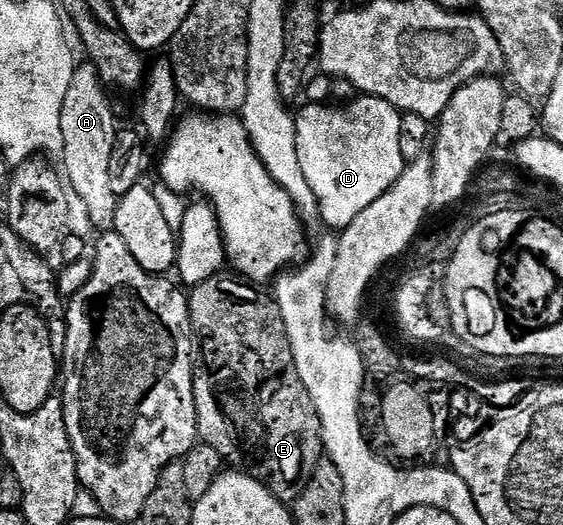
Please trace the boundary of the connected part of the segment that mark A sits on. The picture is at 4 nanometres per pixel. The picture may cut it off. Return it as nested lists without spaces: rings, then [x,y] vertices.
[[[78,65],[73,71],[71,88],[67,88],[67,96],[63,100],[63,116],[61,117],[61,140],[60,145],[65,146],[65,174],[69,177],[68,185],[73,185],[72,193],[81,197],[89,218],[101,228],[109,228],[113,225],[113,217],[116,214],[118,204],[117,195],[111,190],[111,180],[108,178],[111,173],[111,160],[117,145],[117,122],[113,119],[113,110],[109,107],[109,98],[106,87],[102,85],[100,76],[93,65]]]

